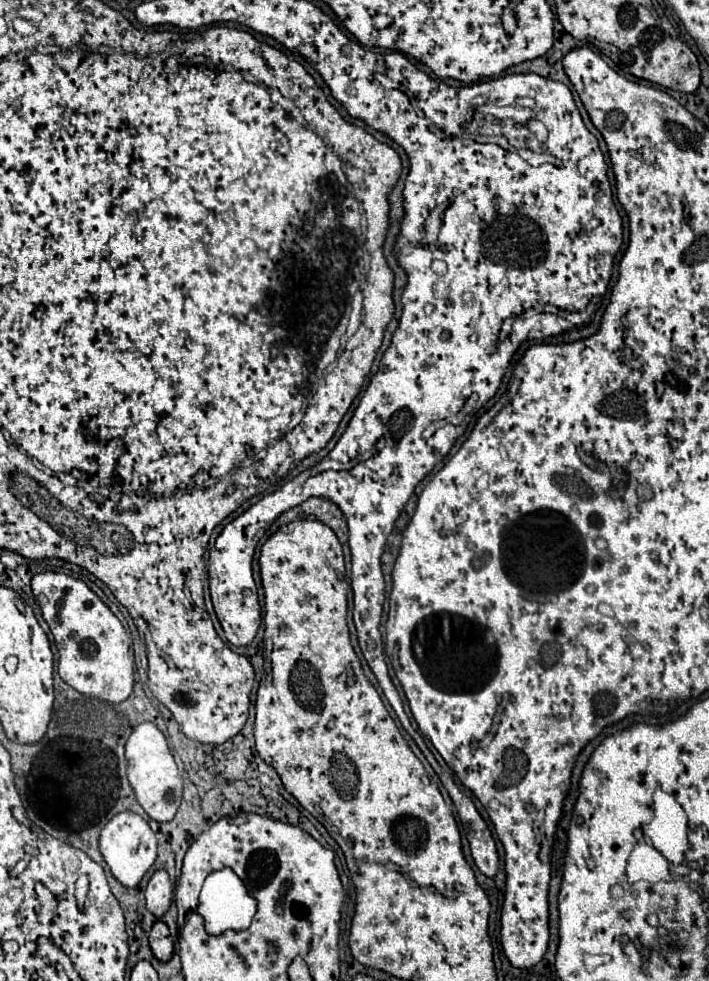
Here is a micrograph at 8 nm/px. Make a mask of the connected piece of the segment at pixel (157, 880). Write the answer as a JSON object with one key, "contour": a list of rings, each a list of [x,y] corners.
{"contour":[[[155,871],[153,877],[149,879],[145,889],[145,899],[147,899],[147,909],[157,919],[161,919],[167,913],[173,901],[174,889],[174,883],[171,883],[167,871]]]}

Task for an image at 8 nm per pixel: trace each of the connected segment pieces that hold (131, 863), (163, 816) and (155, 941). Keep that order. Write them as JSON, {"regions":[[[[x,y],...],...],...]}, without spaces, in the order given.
{"regions":[[[[121,811],[101,829],[99,849],[101,849],[105,863],[109,865],[109,871],[113,873],[113,877],[125,887],[137,887],[139,881],[143,879],[143,875],[155,863],[157,839],[143,817],[139,817],[137,813],[131,813],[131,811]]],[[[153,723],[137,725],[125,743],[125,757],[127,757],[127,777],[139,805],[145,809],[145,813],[153,821],[159,821],[159,823],[171,821],[181,803],[183,779],[179,775],[179,769],[173,761],[173,755],[169,751],[169,745],[163,733]]],[[[157,921],[149,933],[149,945],[151,945],[151,951],[153,955],[159,959],[159,961],[169,961],[171,955],[173,955],[173,939],[169,935],[169,929],[163,921]]]]}

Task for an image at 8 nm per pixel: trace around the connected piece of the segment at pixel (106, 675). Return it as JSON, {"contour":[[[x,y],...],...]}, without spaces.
{"contour":[[[39,573],[31,581],[33,593],[39,593],[39,605],[45,623],[49,625],[55,645],[59,651],[59,665],[57,671],[65,683],[69,683],[79,693],[89,697],[97,697],[109,703],[121,703],[133,693],[135,685],[135,661],[133,651],[129,647],[129,637],[121,625],[121,621],[109,611],[109,607],[79,579],[59,573]]]}

